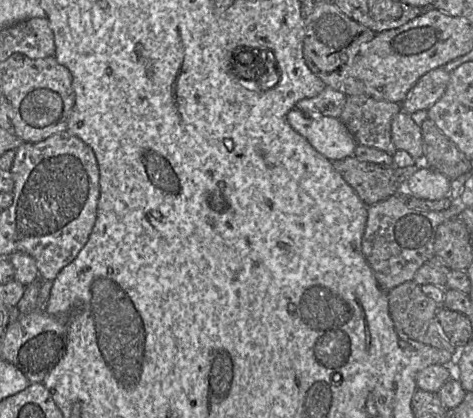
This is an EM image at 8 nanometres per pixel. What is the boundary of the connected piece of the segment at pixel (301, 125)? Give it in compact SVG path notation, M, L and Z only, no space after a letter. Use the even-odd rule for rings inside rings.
M287 113L290 126L330 161L352 156L357 143L337 117L317 113Z

